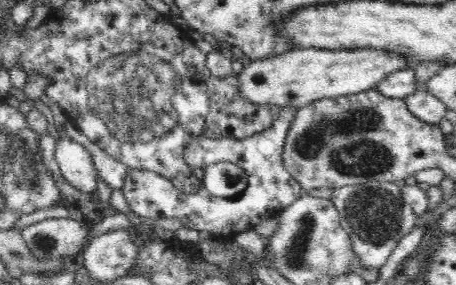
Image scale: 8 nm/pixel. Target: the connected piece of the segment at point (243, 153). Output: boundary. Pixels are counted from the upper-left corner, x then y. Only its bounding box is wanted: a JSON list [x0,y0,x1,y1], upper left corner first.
[122,106,303,239]

